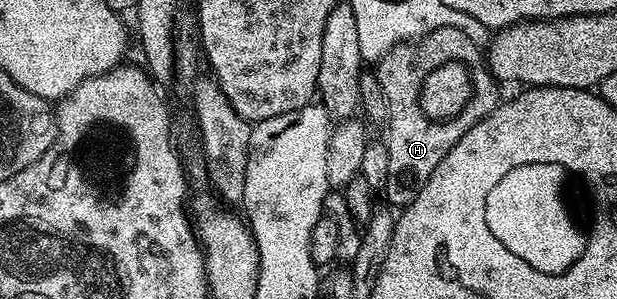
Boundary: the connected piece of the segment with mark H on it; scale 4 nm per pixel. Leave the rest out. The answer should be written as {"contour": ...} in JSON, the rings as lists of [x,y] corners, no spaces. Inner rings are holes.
{"contour":[[[442,27],[433,33],[423,35],[420,39],[410,39],[407,43],[398,43],[385,57],[381,57],[374,68],[376,77],[379,78],[381,92],[388,105],[388,121],[386,123],[387,137],[385,144],[388,149],[389,171],[385,186],[387,193],[386,202],[392,208],[402,209],[409,206],[425,189],[425,181],[437,169],[437,165],[443,163],[445,153],[477,125],[489,113],[499,108],[501,94],[499,95],[500,80],[491,73],[490,67],[485,62],[484,52],[480,44],[469,41],[461,29]],[[447,62],[459,62],[466,64],[471,73],[472,93],[469,104],[454,119],[446,122],[435,122],[429,116],[423,115],[419,107],[419,94],[422,83],[429,73],[433,73],[438,66]]]}

